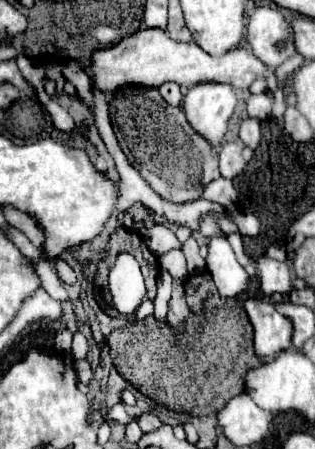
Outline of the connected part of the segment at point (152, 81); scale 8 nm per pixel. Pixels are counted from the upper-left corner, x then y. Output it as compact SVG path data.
M147 27L125 37L121 43L93 53L93 87L105 91L115 91L125 83L141 83L145 87L159 87L167 81L179 85L199 85L199 83L227 83L235 89L247 89L257 77L267 77L269 85L275 85L273 69L265 67L251 51L233 49L221 57L211 57L197 43L173 41L163 29Z

